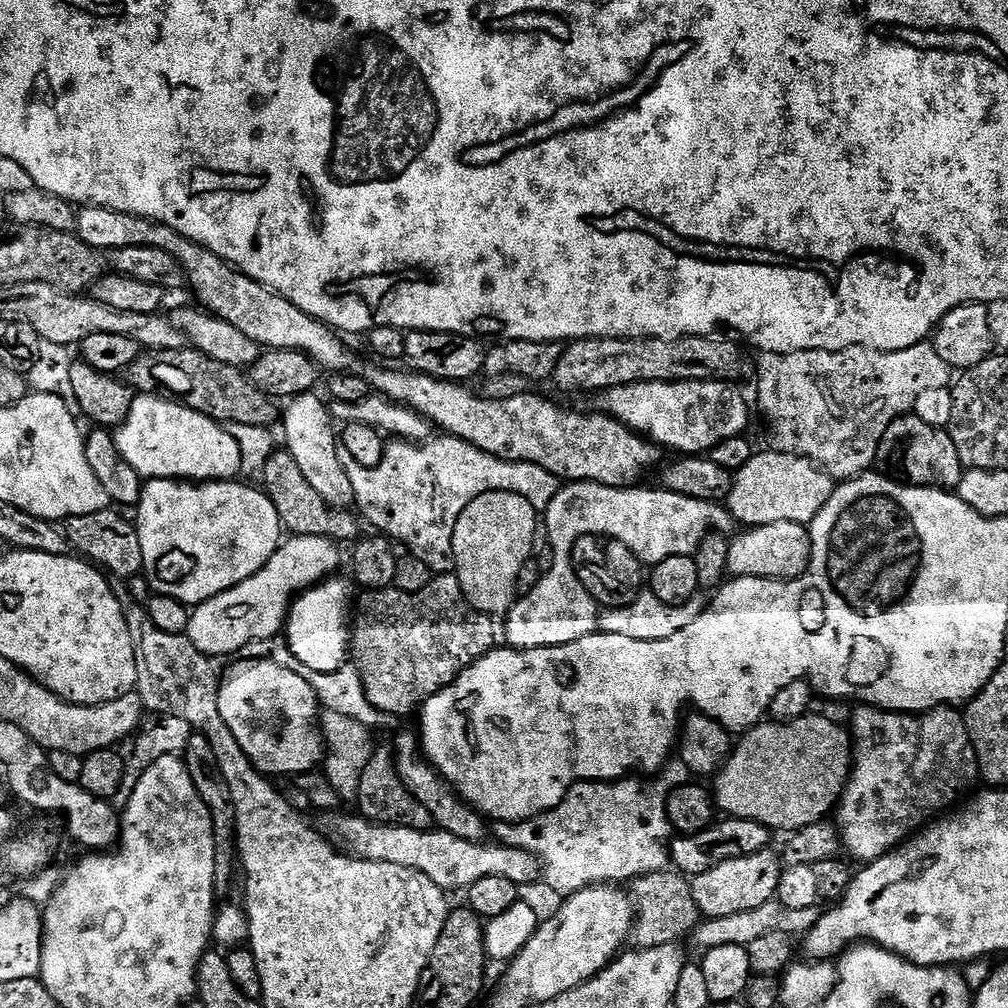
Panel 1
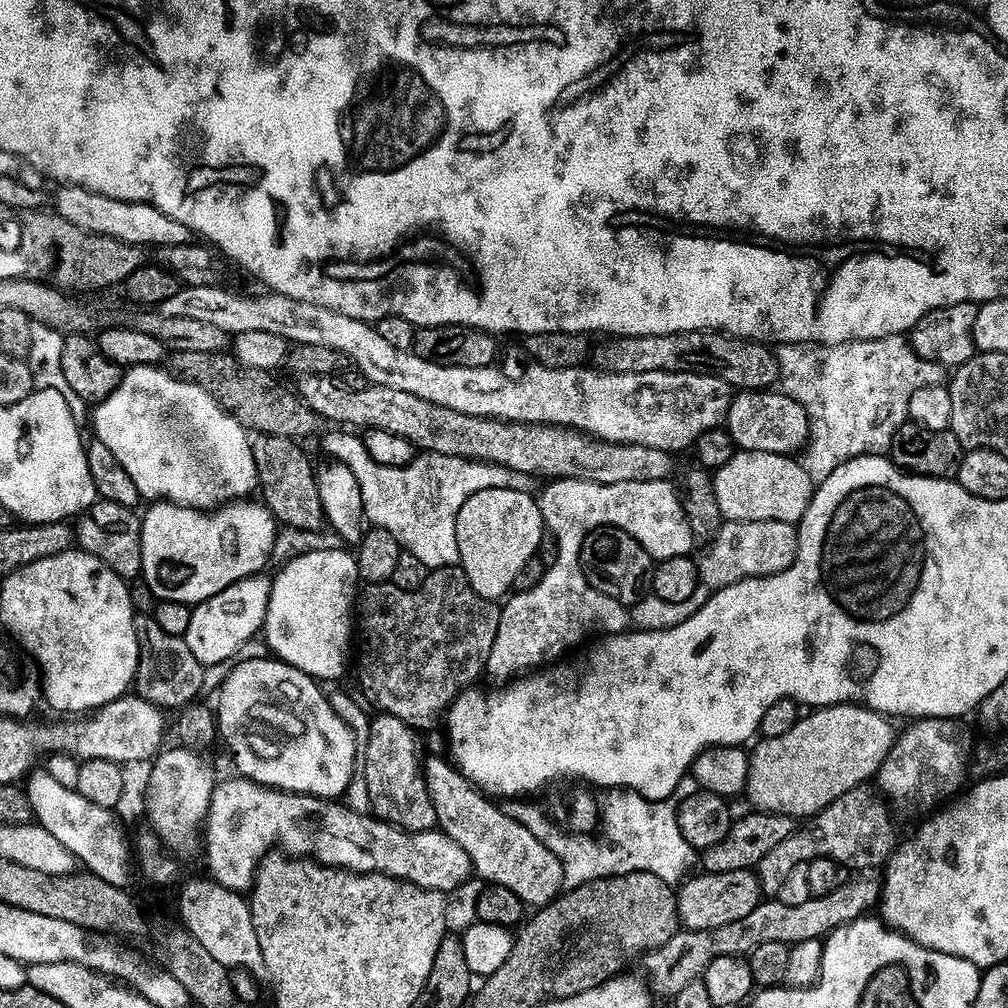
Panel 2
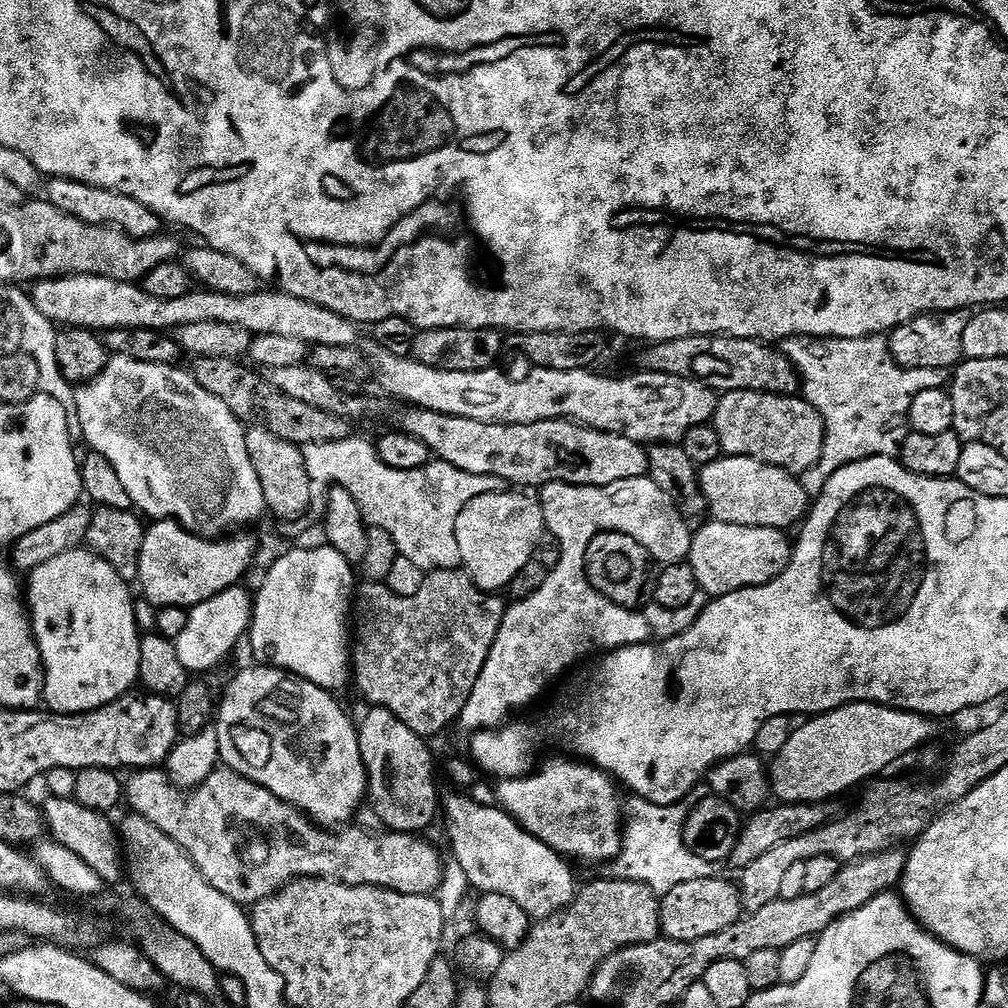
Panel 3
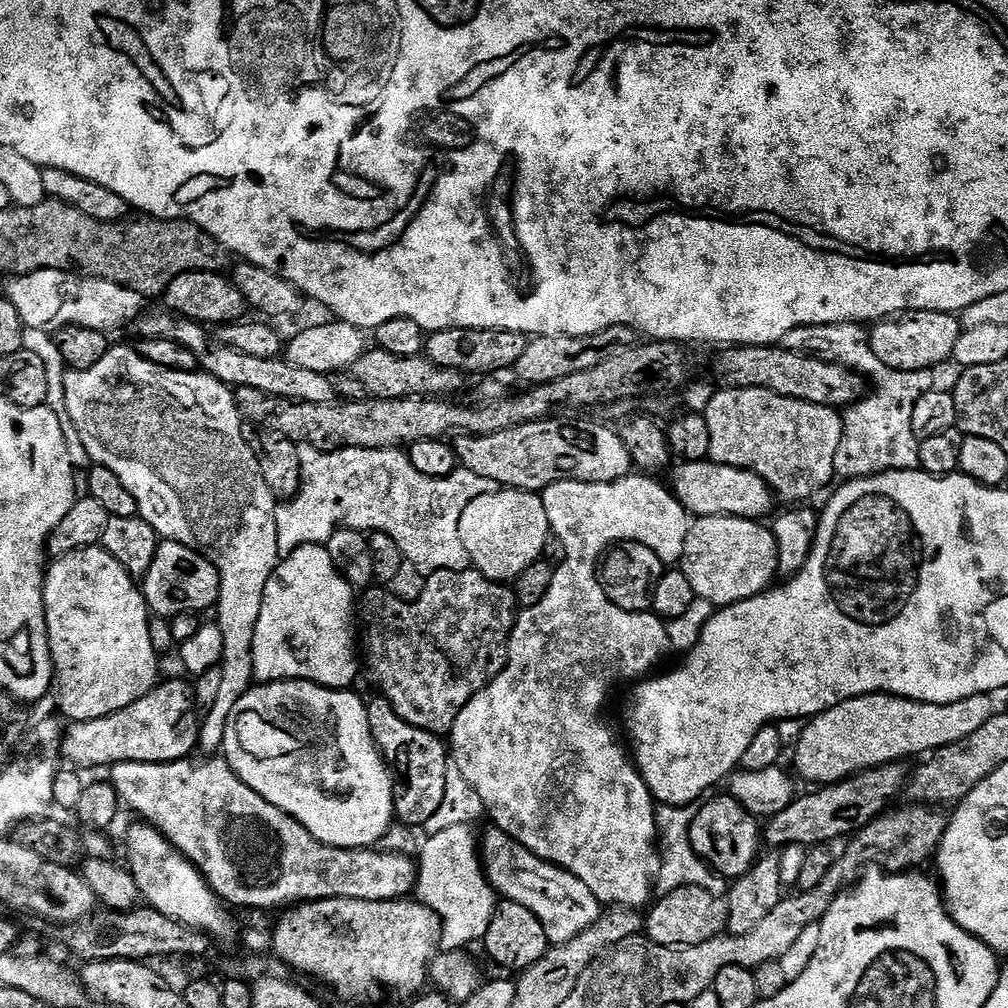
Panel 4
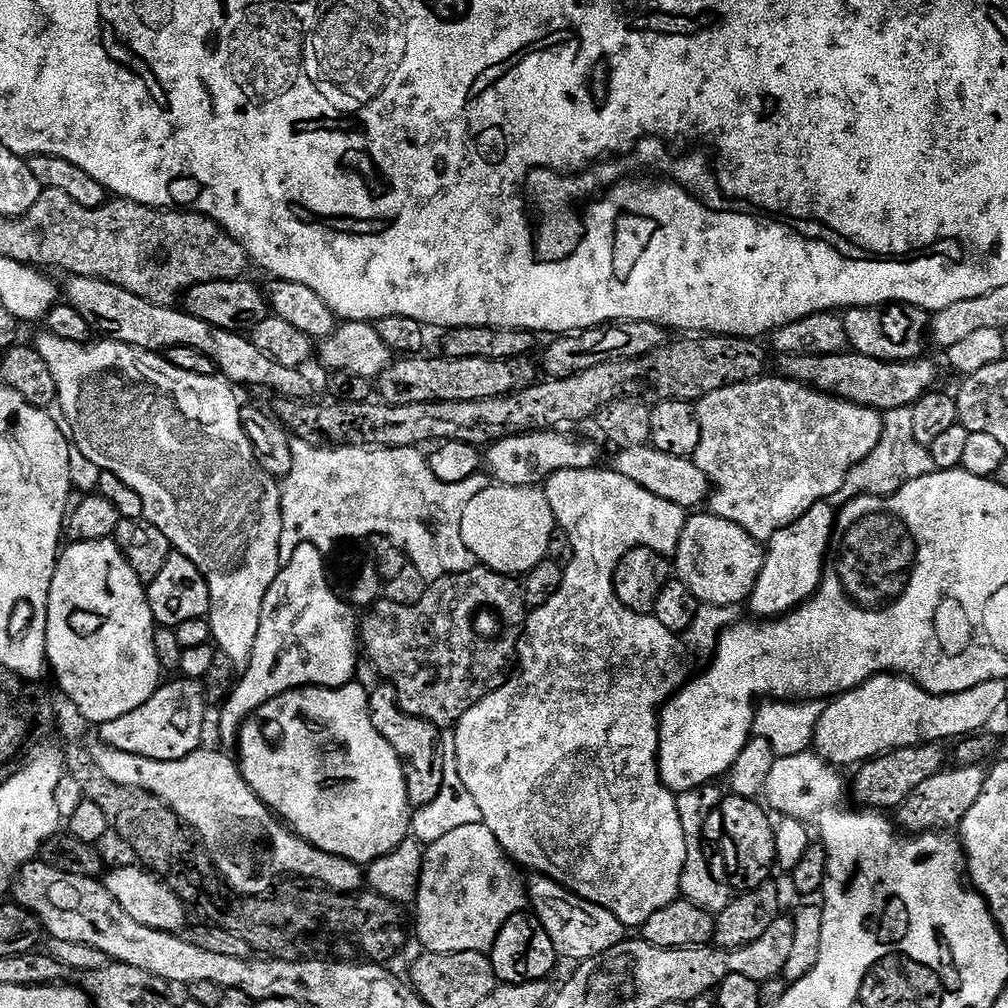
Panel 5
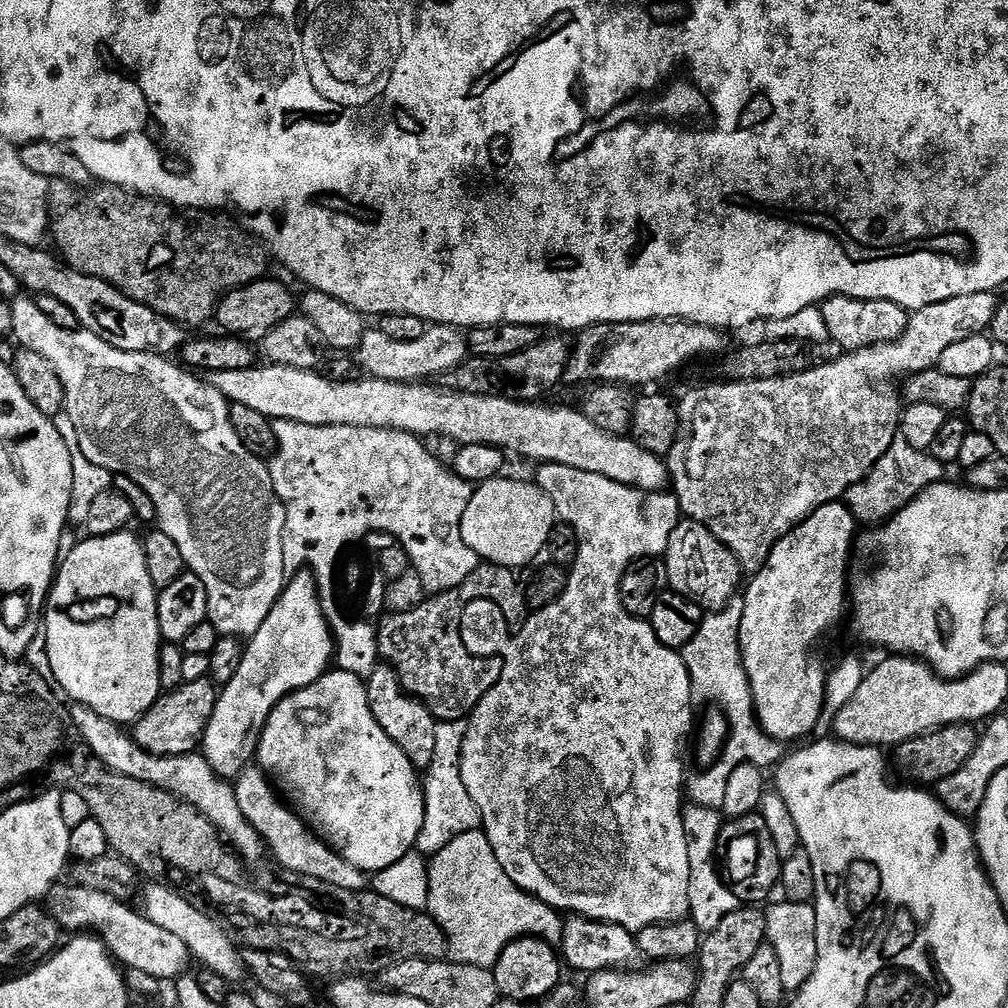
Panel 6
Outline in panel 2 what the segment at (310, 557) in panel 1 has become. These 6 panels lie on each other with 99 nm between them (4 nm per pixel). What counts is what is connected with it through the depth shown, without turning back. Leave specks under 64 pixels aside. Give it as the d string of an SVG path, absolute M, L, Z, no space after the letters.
M264 574L251 576L249 580L230 586L207 604L192 608L190 630L186 630L184 641L205 669L212 670L215 664L224 664L227 660L235 661L241 655L240 647L263 633L272 597L272 580L266 577Z

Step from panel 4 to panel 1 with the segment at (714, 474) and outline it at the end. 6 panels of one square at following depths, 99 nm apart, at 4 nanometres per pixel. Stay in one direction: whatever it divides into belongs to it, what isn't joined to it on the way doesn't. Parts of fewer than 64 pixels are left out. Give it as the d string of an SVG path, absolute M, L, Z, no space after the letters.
M775 450L757 451L746 466L734 473L726 507L740 526L757 528L770 522L798 522L808 526L824 512L833 487L834 481L823 467L805 456L791 456Z

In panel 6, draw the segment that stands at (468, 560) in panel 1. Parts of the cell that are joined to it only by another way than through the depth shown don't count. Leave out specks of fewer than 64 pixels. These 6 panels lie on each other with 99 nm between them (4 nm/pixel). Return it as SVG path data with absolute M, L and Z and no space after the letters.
M505 478L492 479L479 485L473 491L470 502L460 519L460 529L462 538L474 554L480 556L481 561L524 570L524 567L535 558L536 555L543 553L550 538L550 532L558 523L556 507L550 502L548 495L540 489L540 485L535 482L527 484L524 480L504 480Z

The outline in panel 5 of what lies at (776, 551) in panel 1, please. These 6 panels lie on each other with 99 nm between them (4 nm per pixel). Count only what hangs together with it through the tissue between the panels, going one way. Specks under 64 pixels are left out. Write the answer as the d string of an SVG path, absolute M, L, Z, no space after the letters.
M689 515L674 553L674 572L700 604L740 606L751 597L758 574L762 574L765 551L761 541L726 518Z

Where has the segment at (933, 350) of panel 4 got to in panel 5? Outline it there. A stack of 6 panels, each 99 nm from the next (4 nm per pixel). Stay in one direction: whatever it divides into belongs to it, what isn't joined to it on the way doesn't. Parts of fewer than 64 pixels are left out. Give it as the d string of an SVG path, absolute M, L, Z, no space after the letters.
M875 304L872 308L849 308L843 313L851 351L879 360L918 360L925 355L924 340L930 336L930 316L913 304Z

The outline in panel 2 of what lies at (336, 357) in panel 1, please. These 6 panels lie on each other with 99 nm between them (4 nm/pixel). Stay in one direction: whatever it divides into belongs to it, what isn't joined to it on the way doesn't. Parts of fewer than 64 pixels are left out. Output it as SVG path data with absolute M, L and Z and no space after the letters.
M64 186L59 191L54 205L56 215L70 222L70 226L78 226L78 230L86 230L86 234L109 236L120 240L123 244L137 246L145 246L144 244L178 246L193 243L194 233L186 226L182 226L182 222L174 222L174 218L162 214L149 204L127 204L86 190L83 186Z

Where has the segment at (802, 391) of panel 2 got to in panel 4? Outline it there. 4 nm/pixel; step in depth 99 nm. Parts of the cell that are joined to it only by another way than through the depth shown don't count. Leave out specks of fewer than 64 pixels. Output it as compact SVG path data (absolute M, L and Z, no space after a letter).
M815 324L814 326L802 326L790 330L782 342L782 347L791 352L801 352L803 356L816 356L831 364L841 364L849 368L851 372L858 372L865 378L870 378L870 384L876 389L869 391L867 395L849 404L843 409L844 433L842 440L838 442L838 454L834 454L834 470L841 481L857 480L863 476L877 476L883 472L906 472L919 469L920 459L918 450L920 441L916 439L912 429L914 418L914 406L922 394L933 391L933 373L929 370L917 372L896 372L886 367L874 354L874 350L868 341L869 329L863 324Z

